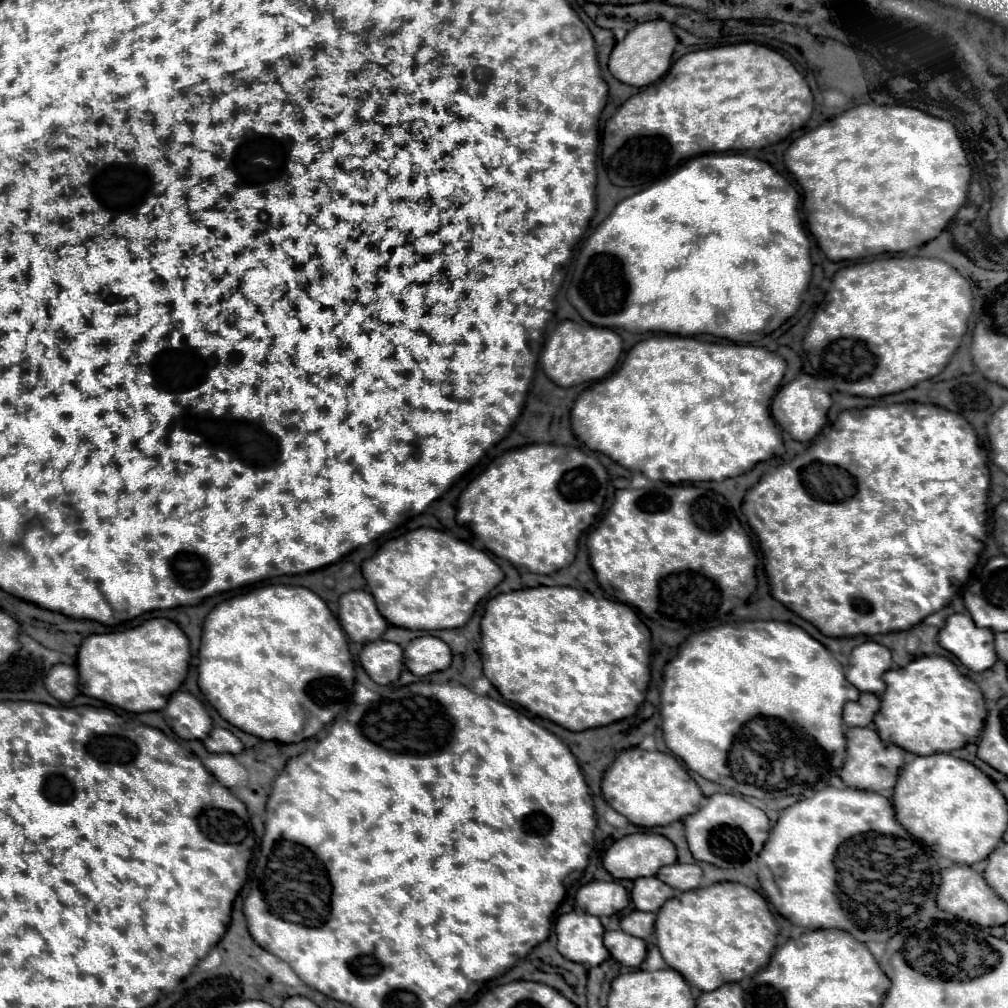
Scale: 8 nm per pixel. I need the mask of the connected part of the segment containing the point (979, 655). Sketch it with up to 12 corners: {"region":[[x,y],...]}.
{"region":[[954,613],[940,645],[972,671],[996,663],[994,633]]}

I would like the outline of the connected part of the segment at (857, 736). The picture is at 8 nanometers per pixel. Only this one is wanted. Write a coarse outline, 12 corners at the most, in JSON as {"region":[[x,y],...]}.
{"region":[[870,727],[846,731],[842,781],[894,789],[904,751]]}

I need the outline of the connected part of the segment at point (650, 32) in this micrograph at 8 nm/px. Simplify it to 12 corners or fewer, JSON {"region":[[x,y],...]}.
{"region":[[668,21],[640,23],[610,53],[612,77],[646,87],[670,69]]}

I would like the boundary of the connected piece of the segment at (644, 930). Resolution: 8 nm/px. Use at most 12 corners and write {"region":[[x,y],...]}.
{"region":[[632,911],[620,919],[620,929],[650,939],[654,913]]}

